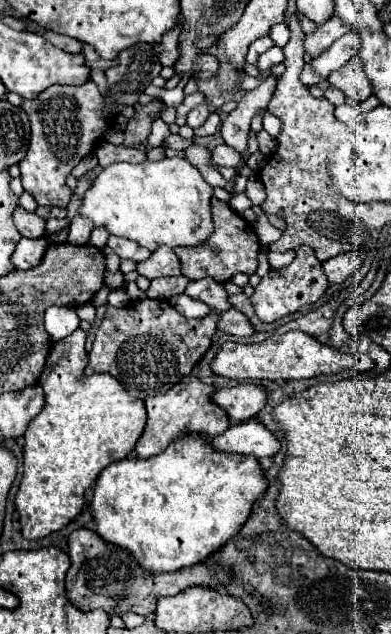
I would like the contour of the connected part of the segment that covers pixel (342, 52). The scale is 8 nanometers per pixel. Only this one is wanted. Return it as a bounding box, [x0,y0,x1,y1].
[311,27,361,79]

